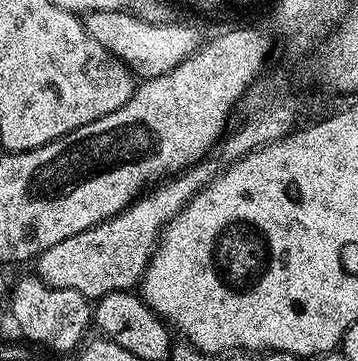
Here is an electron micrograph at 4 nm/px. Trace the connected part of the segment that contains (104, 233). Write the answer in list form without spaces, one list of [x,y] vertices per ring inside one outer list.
[[[205,159],[179,175],[151,186],[118,215],[70,239],[62,239],[62,243],[54,243],[54,247],[35,258],[35,276],[50,287],[77,289],[89,299],[99,299],[117,291],[135,290],[150,263],[152,252],[156,250],[161,231],[170,223],[170,219],[174,219],[174,215],[184,210],[184,204],[216,176],[217,166],[212,166],[210,162]]]

